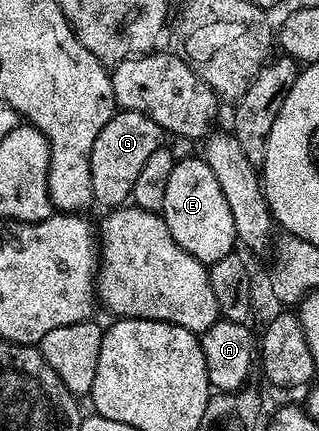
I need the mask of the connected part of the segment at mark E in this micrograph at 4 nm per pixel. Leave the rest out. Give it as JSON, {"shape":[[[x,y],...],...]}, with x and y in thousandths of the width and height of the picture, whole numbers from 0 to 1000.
{"shape":[[[630,367],[611,371],[561,369],[549,378],[539,406],[527,413],[527,441],[514,441],[514,478],[505,501],[539,543],[552,552],[558,568],[602,599],[614,599],[630,613],[661,615],[690,608],[690,599],[724,592],[746,566],[746,545],[740,543],[740,515],[727,515],[727,487],[715,487],[715,469],[702,459],[702,441],[690,441],[690,422],[677,422],[677,404],[646,374]]]}

